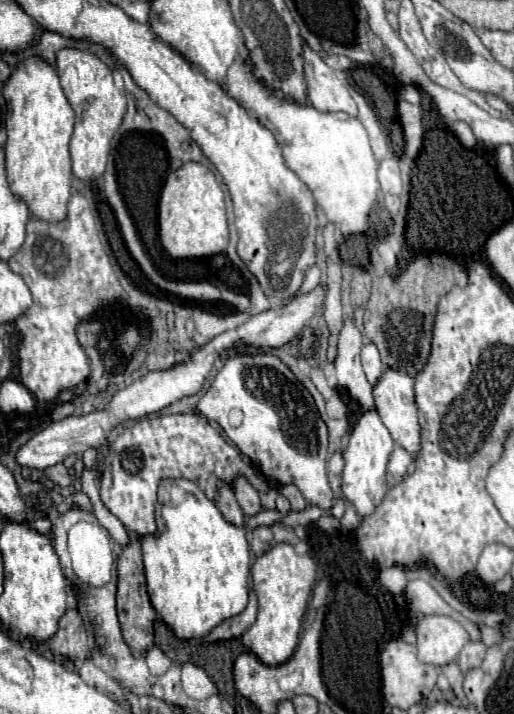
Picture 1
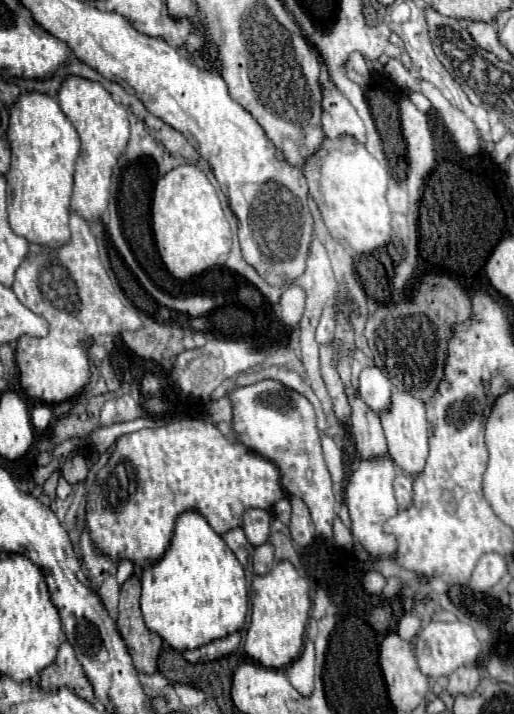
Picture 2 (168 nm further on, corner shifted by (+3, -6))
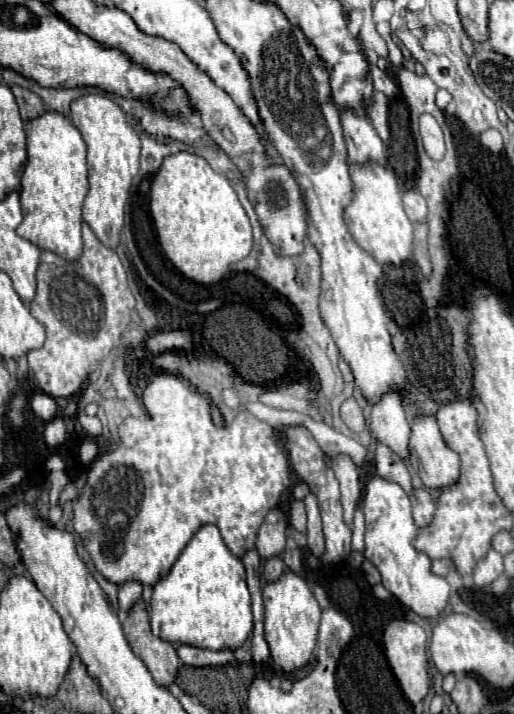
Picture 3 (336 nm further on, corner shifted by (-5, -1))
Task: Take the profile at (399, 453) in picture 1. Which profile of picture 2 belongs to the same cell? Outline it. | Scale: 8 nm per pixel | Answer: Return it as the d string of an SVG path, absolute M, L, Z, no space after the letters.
M401 474L401 476L395 478L393 486L395 486L395 498L397 498L399 508L401 508L401 510L409 508L411 502L413 502L413 478Z

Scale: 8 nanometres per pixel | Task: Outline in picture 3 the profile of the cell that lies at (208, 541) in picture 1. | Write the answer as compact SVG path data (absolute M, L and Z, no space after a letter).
M203 525L185 545L171 571L155 583L151 629L153 635L169 643L185 643L201 649L235 649L249 637L253 613L245 567L223 543L215 525Z

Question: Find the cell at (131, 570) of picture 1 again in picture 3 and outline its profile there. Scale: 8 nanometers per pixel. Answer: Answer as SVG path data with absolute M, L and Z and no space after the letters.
M139 599L127 613L127 619L123 621L123 631L133 653L145 663L157 685L167 687L169 683L173 683L177 667L181 663L179 655L169 641L163 641L161 637L155 637L151 633L149 613L143 599Z

